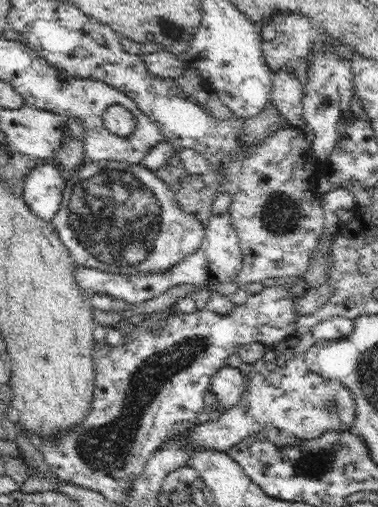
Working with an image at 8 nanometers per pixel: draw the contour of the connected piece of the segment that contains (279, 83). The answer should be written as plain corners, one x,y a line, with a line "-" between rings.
282,69
275,74
271,102
276,105
276,112
284,115
287,125
302,126
303,92
305,86
298,81
292,69

